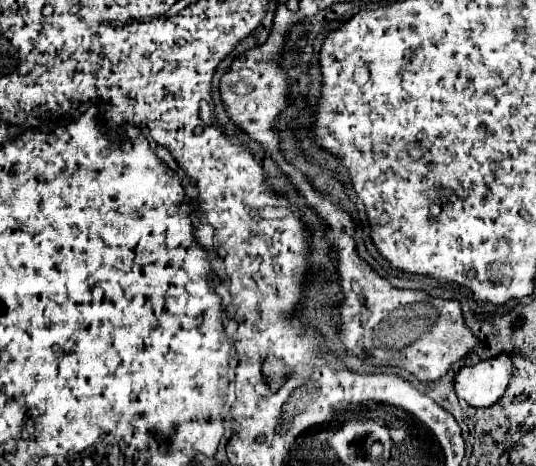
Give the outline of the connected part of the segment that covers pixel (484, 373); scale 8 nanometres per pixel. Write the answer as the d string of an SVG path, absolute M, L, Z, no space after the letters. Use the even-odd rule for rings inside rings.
M499 355L491 361L479 361L475 365L461 367L455 375L453 387L459 399L469 407L491 407L507 389L513 373L511 357Z

